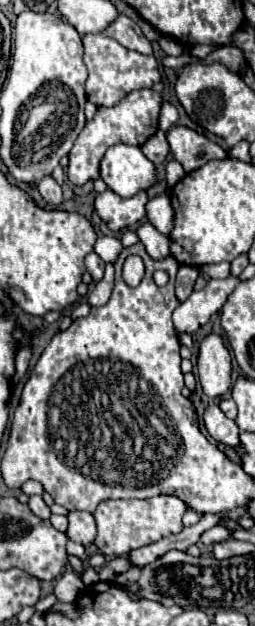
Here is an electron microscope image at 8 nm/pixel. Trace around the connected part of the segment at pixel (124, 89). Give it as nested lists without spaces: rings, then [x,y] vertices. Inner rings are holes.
[[[104,34],[84,36],[84,64],[88,66],[86,96],[96,106],[116,106],[116,102],[126,98],[132,90],[152,88],[162,80],[160,66],[154,56],[128,50]]]

